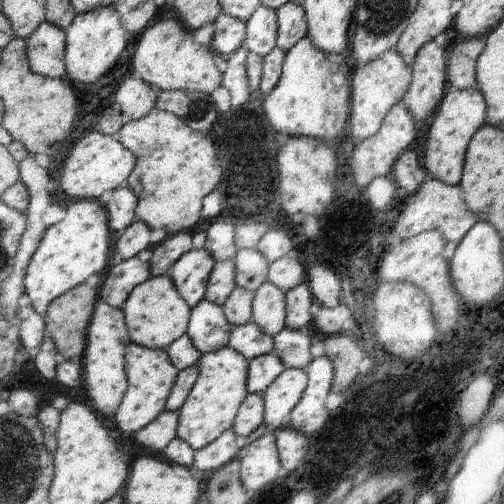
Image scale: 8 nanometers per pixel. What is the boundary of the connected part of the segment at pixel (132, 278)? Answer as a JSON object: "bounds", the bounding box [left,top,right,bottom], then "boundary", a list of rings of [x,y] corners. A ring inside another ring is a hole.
{"bounds":[99,256,151,309],"boundary":[[[139,256],[130,260],[118,259],[118,263],[114,263],[108,270],[99,297],[110,306],[123,309],[133,289],[151,277],[150,261],[143,262]]]}

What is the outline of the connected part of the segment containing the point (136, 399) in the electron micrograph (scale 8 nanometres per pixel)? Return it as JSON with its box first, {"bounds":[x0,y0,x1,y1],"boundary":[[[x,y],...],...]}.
{"bounds":[114,343,178,434],"boundary":[[[131,343],[126,353],[126,372],[130,388],[122,407],[114,417],[115,424],[126,434],[145,428],[166,410],[167,401],[178,380],[178,368],[171,362],[168,349],[150,349]]]}

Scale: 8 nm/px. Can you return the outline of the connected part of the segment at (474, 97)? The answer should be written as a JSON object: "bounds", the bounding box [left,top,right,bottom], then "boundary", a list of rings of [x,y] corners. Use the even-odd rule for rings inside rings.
{"bounds":[424,87,488,185],"boundary":[[[450,87],[439,105],[427,139],[424,152],[424,170],[431,178],[439,179],[448,185],[459,185],[466,164],[466,154],[470,142],[474,139],[476,132],[487,124],[488,104],[484,94],[479,88],[459,90]]]}

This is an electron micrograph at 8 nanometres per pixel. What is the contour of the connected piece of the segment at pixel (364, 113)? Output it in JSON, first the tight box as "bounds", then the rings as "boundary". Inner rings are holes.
{"bounds":[350,50,414,143],"boundary":[[[396,50],[386,52],[369,64],[356,65],[354,74],[354,92],[350,112],[351,136],[356,143],[368,139],[377,134],[382,127],[390,110],[403,100],[410,90],[410,84],[414,79],[414,70],[409,66]]]}

